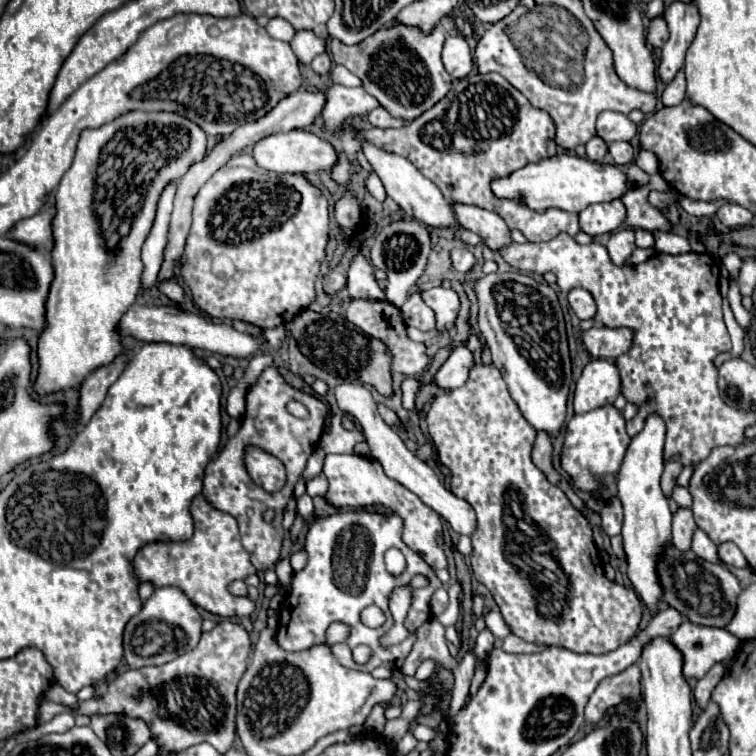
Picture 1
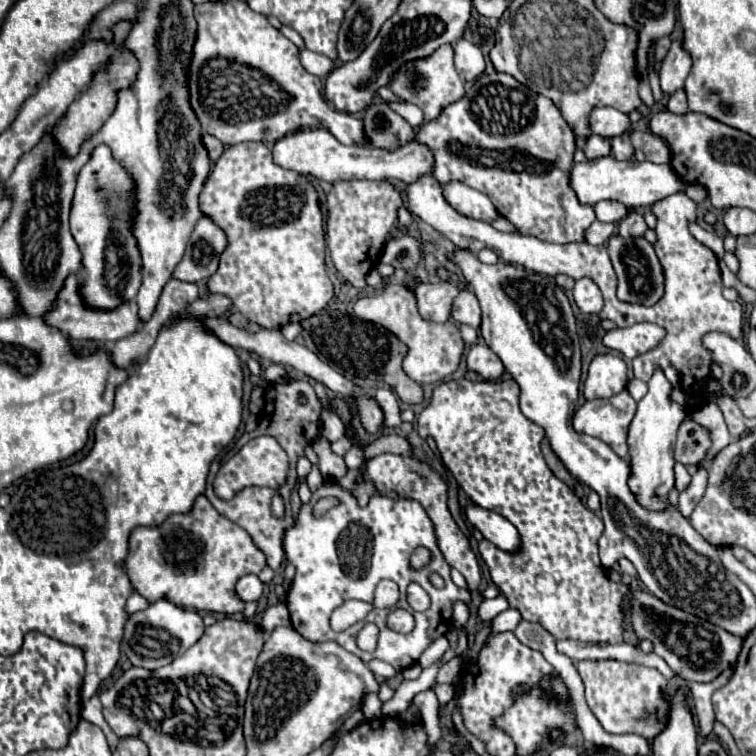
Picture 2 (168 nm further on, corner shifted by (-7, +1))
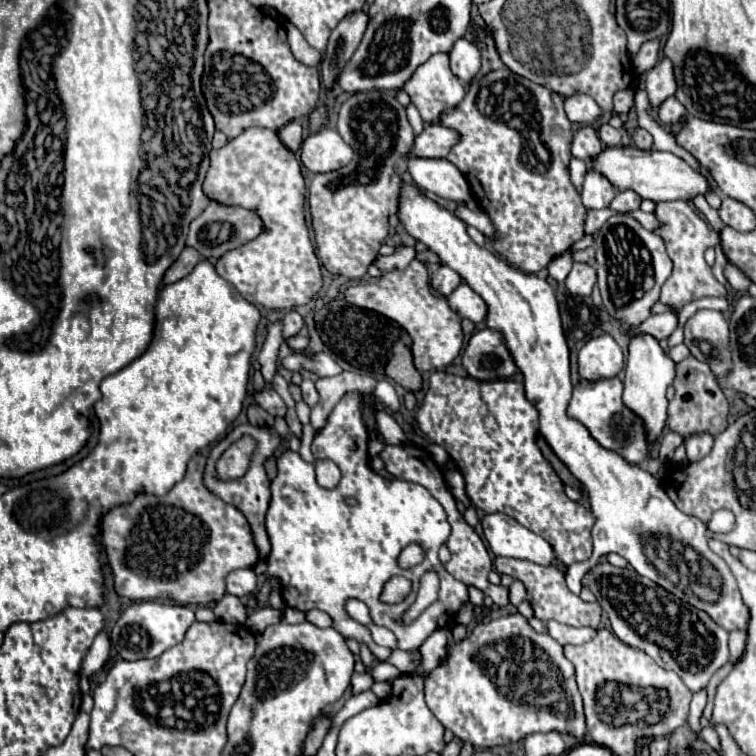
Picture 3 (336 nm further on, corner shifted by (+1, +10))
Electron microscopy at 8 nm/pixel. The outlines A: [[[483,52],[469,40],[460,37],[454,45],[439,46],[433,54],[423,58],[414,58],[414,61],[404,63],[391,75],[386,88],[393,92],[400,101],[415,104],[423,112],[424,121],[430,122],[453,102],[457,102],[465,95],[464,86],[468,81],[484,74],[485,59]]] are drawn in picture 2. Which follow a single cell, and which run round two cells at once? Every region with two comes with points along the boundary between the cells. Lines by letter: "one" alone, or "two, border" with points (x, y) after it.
A: two, border (453, 45), (453, 67), (466, 82)

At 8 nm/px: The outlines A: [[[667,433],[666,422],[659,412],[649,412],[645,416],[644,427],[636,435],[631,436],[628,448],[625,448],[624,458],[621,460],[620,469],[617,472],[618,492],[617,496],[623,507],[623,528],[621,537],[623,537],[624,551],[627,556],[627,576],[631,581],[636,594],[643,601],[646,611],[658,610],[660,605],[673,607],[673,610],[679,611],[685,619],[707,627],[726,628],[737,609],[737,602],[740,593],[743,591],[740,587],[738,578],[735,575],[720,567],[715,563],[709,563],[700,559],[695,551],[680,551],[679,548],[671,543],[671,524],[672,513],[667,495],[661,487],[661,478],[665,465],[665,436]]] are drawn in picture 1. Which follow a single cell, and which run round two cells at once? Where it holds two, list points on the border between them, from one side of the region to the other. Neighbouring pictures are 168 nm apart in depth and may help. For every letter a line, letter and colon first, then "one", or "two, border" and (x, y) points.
A: two, border (670, 543), (656, 556), (655, 561), (656, 580), (659, 583), (660, 601), (662, 604)

